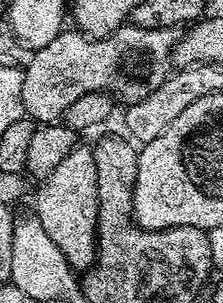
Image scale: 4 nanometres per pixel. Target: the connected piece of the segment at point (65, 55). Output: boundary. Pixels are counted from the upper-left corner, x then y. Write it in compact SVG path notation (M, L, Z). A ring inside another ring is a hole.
M125 23L108 37L88 37L79 31L61 31L46 47L35 50L30 63L23 69L22 103L24 113L36 123L56 123L63 118L67 108L88 92L109 93L117 102L131 103L146 99L150 91L158 91L170 76L172 49L178 40L176 29L143 29Z

